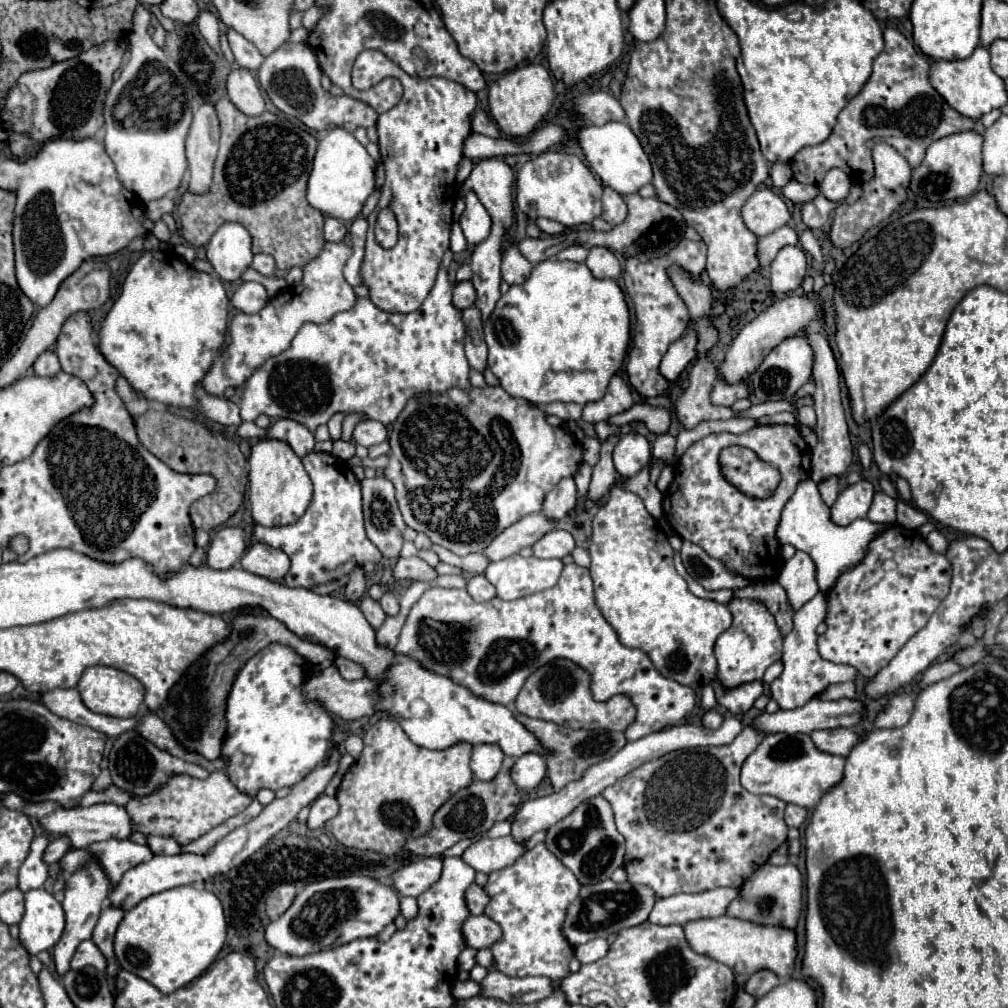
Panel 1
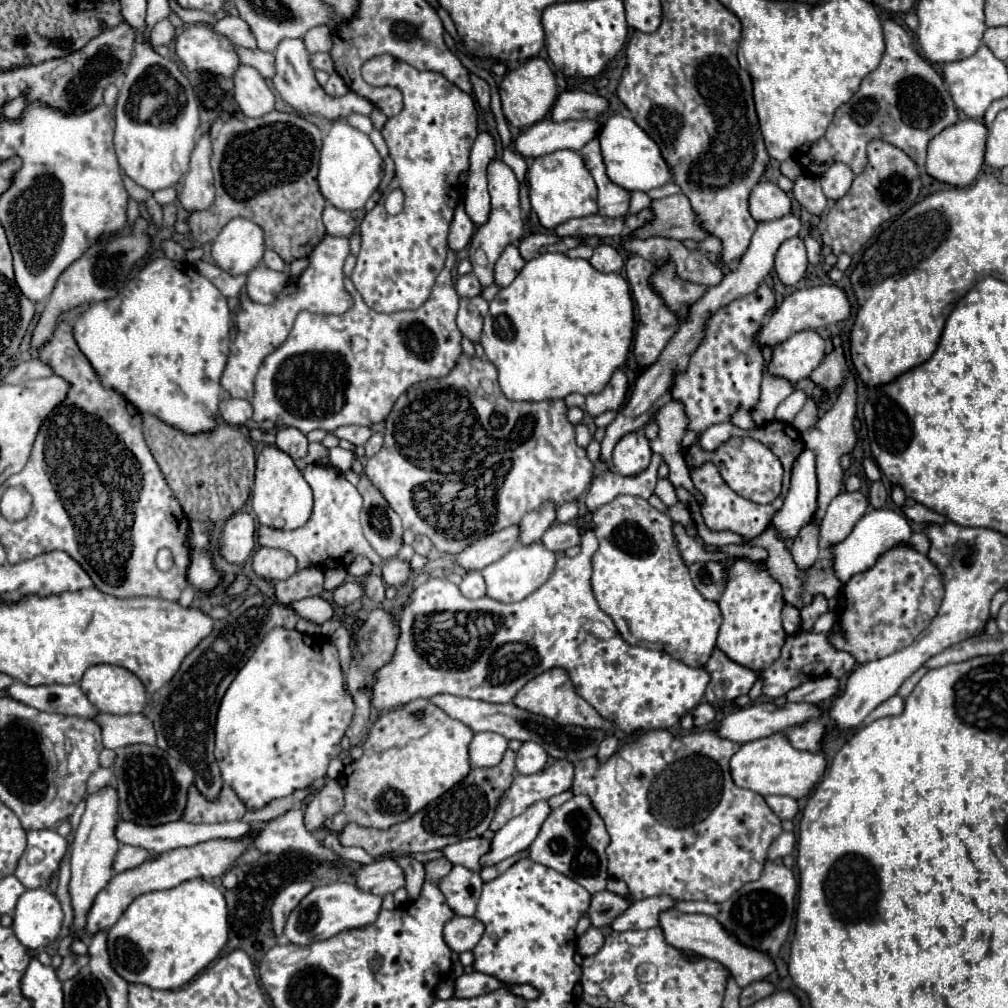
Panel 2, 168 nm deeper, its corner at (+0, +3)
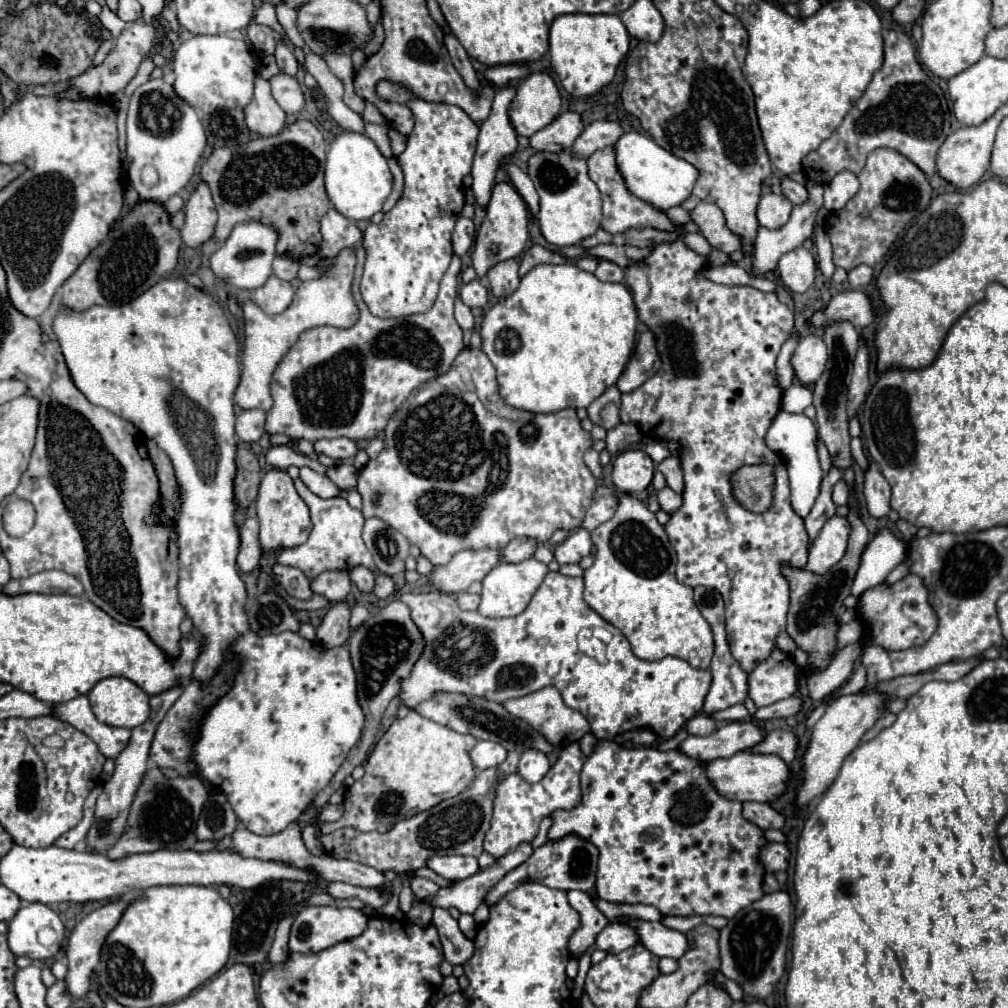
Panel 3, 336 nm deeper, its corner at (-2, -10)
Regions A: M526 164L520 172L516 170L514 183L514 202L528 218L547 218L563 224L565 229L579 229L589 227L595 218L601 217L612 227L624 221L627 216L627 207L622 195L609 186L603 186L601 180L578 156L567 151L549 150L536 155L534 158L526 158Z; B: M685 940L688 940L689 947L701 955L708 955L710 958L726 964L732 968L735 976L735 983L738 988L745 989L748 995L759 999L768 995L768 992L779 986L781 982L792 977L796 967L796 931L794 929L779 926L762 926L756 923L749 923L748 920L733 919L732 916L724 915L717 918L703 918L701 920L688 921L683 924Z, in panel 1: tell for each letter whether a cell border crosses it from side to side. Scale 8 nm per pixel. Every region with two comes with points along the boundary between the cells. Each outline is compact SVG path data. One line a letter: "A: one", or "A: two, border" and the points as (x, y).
A: two, border (603, 186), (601, 201), (601, 216)
B: two, border (783, 980), (773, 971), (762, 968), (754, 971), (742, 987)

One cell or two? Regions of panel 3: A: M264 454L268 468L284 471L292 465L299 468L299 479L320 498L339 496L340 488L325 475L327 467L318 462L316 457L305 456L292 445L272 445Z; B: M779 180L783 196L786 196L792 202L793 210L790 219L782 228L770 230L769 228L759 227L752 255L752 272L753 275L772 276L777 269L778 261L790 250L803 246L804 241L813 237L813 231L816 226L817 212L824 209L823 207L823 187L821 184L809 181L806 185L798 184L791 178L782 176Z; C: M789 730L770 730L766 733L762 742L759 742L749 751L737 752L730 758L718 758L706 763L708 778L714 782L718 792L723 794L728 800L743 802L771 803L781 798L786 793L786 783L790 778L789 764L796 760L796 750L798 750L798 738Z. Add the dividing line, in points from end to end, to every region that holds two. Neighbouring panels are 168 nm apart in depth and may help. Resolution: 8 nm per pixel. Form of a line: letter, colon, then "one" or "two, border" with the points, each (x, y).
A: two, border (299, 468), (306, 465), (324, 474)
B: two, border (806, 185), (808, 200), (793, 205)
C: two, border (749, 750), (760, 753), (775, 753), (788, 764)

